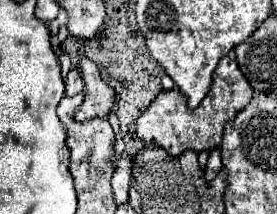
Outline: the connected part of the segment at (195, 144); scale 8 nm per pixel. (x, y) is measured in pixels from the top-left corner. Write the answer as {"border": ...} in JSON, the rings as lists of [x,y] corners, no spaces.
{"border":[[[222,58],[218,68],[214,70],[212,86],[206,98],[200,102],[198,108],[190,110],[186,104],[186,96],[180,90],[170,90],[170,92],[160,92],[158,98],[146,108],[146,112],[140,114],[136,122],[136,134],[144,142],[152,142],[160,148],[164,148],[170,156],[178,156],[184,150],[212,150],[220,144],[222,134],[224,134],[224,124],[252,100],[252,86],[240,72],[238,64],[232,58]]]}

